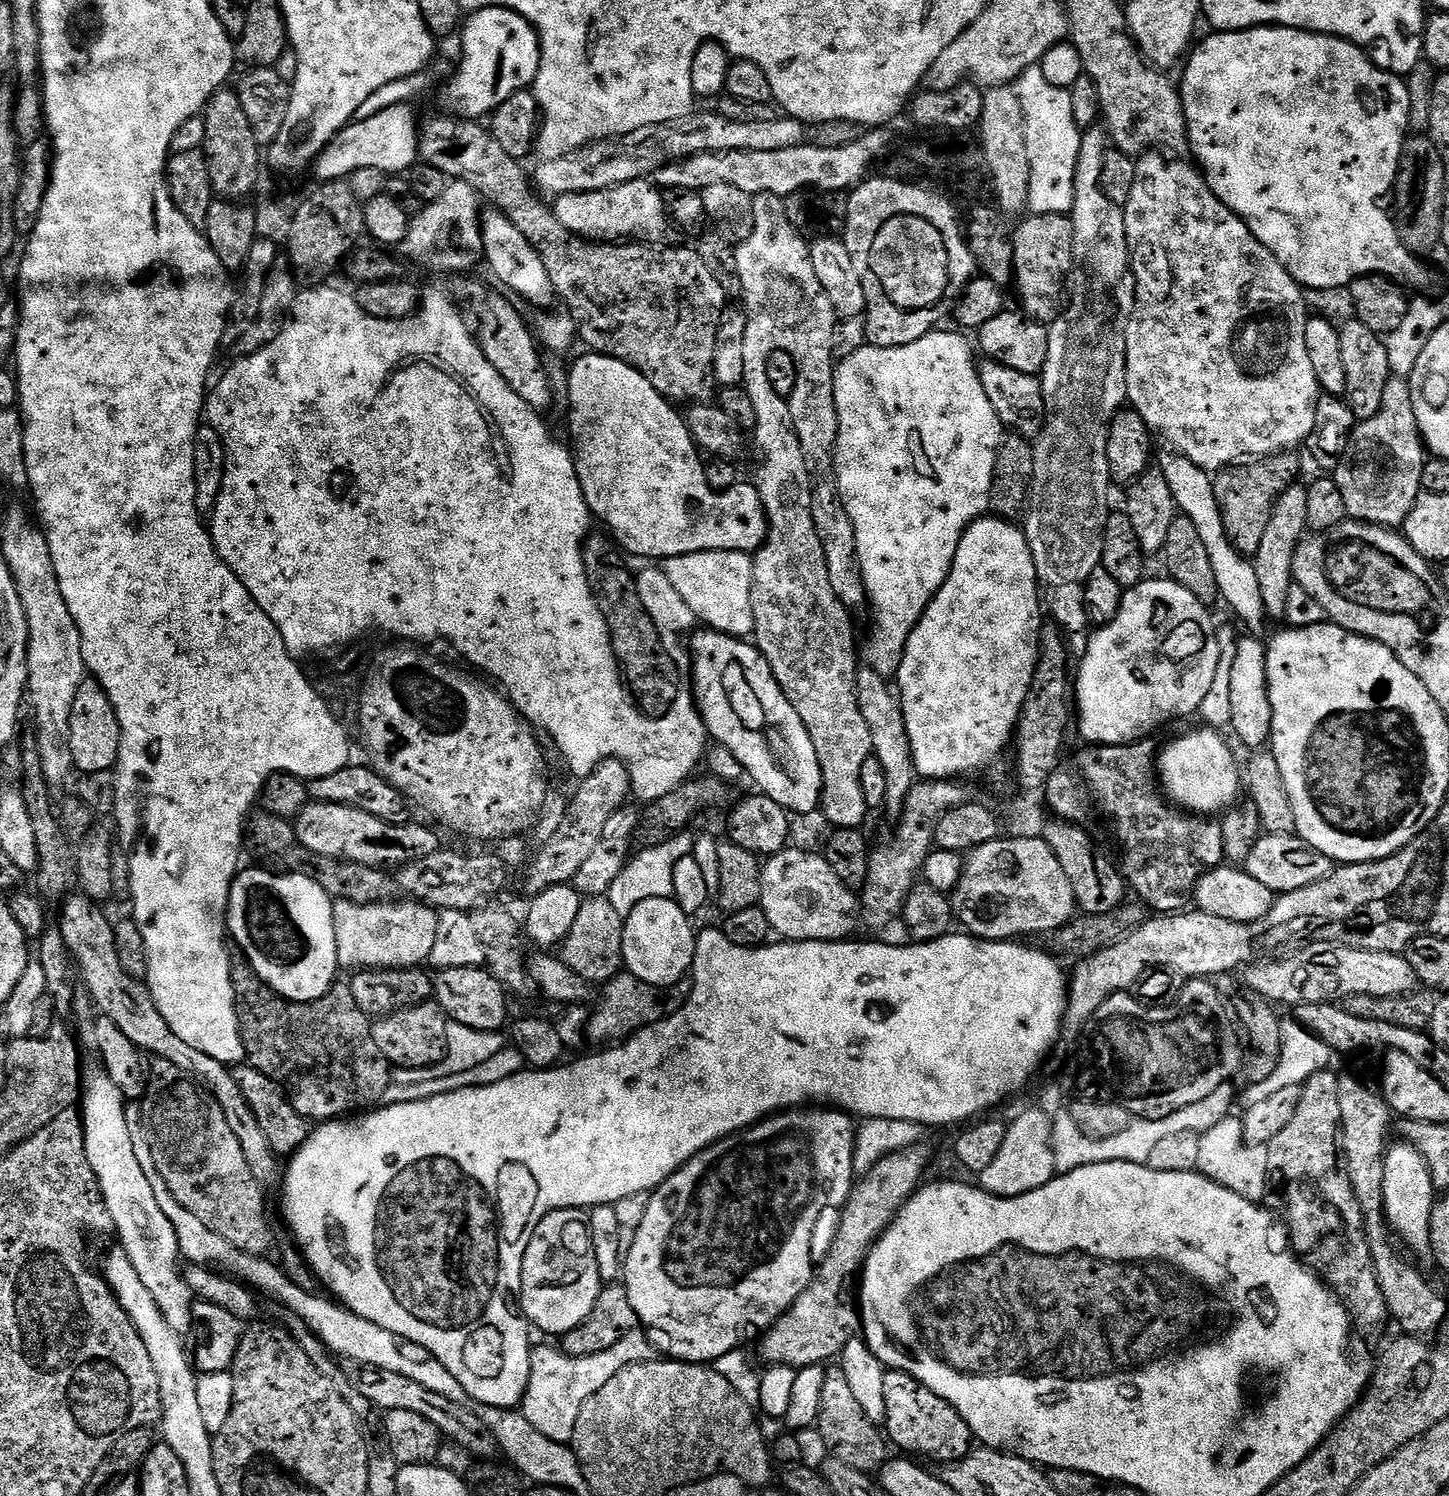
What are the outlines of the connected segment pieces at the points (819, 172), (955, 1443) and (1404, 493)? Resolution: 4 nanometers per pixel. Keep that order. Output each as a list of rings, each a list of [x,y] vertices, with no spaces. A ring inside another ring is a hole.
[[[868,130],[861,140],[850,142],[850,146],[838,146],[838,150],[822,150],[805,142],[790,150],[707,152],[662,166],[654,174],[654,180],[661,189],[685,188],[698,193],[706,186],[726,182],[729,186],[738,186],[738,190],[746,190],[752,197],[769,192],[783,198],[805,190],[843,193],[855,188],[871,173],[868,171],[872,163],[880,155],[883,157],[889,151],[887,148],[888,136],[884,130]]]
[[[905,1372],[884,1373],[884,1392],[886,1394],[886,1418],[883,1427],[893,1445],[901,1448],[901,1453],[913,1457],[925,1456],[937,1460],[940,1466],[947,1466],[967,1456],[974,1447],[974,1437],[970,1426],[960,1417],[958,1410],[950,1406],[938,1394],[924,1387]],[[896,1443],[896,1444],[895,1444]],[[913,1452],[913,1453],[912,1453]]]
[[[1391,376],[1386,382],[1386,391],[1382,393],[1382,407],[1374,418],[1357,423],[1350,434],[1350,442],[1340,455],[1340,465],[1336,468],[1334,478],[1342,498],[1346,502],[1349,517],[1361,520],[1364,524],[1377,524],[1383,528],[1399,529],[1410,514],[1414,502],[1422,491],[1422,466],[1426,459],[1426,449],[1418,430],[1418,418],[1414,418],[1414,398],[1410,386],[1403,376]]]

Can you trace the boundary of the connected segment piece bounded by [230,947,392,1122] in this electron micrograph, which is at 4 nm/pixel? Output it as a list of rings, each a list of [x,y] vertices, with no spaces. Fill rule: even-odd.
[[[233,947],[230,952],[230,959],[232,961],[230,978],[232,979],[234,994],[236,995],[236,1013],[240,1019],[240,1037],[244,1043],[247,1063],[280,1085],[284,1089],[284,1095],[288,1097],[288,1101],[294,1106],[294,1110],[298,1110],[298,1114],[302,1114],[309,1122],[327,1122],[347,1117],[349,1114],[359,1113],[361,1110],[371,1109],[383,1101],[388,1085],[392,1083],[390,1065],[388,1059],[378,1050],[378,1046],[374,1046],[372,1020],[366,1014],[362,1014],[362,1010],[358,1010],[358,1002],[354,1002],[354,994],[347,983],[337,982],[333,984],[332,989],[322,998],[312,1000],[308,1004],[303,1004],[302,1002],[284,999],[269,984],[262,982],[262,978],[258,978],[254,966],[248,961],[246,954],[241,948]]]

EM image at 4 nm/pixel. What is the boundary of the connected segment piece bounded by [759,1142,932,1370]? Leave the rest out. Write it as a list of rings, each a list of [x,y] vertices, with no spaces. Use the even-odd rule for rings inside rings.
[[[921,1142],[911,1144],[908,1148],[903,1148],[897,1152],[891,1152],[886,1158],[882,1158],[872,1169],[863,1173],[853,1183],[852,1192],[844,1207],[838,1213],[840,1219],[840,1229],[837,1230],[834,1240],[830,1246],[828,1257],[817,1265],[811,1282],[806,1290],[798,1296],[791,1306],[763,1333],[760,1344],[760,1356],[769,1365],[784,1365],[792,1369],[817,1367],[830,1358],[839,1357],[846,1345],[854,1340],[859,1333],[860,1316],[859,1307],[856,1301],[856,1285],[867,1259],[868,1251],[878,1241],[879,1236],[892,1225],[892,1220],[900,1213],[904,1203],[912,1196],[913,1192],[921,1187],[925,1179],[924,1171],[928,1168],[928,1163],[932,1160],[932,1152]]]

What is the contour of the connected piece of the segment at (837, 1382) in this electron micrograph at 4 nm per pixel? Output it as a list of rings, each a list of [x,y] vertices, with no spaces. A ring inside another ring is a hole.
[[[832,1366],[832,1369],[829,1367],[824,1374],[819,1428],[825,1446],[832,1451],[829,1453],[835,1459],[846,1462],[846,1466],[854,1470],[876,1474],[890,1459],[890,1444],[885,1433],[877,1424],[870,1422],[870,1418],[866,1418],[862,1406],[858,1406],[854,1393],[850,1391],[850,1382],[846,1382],[846,1374],[838,1366]]]

